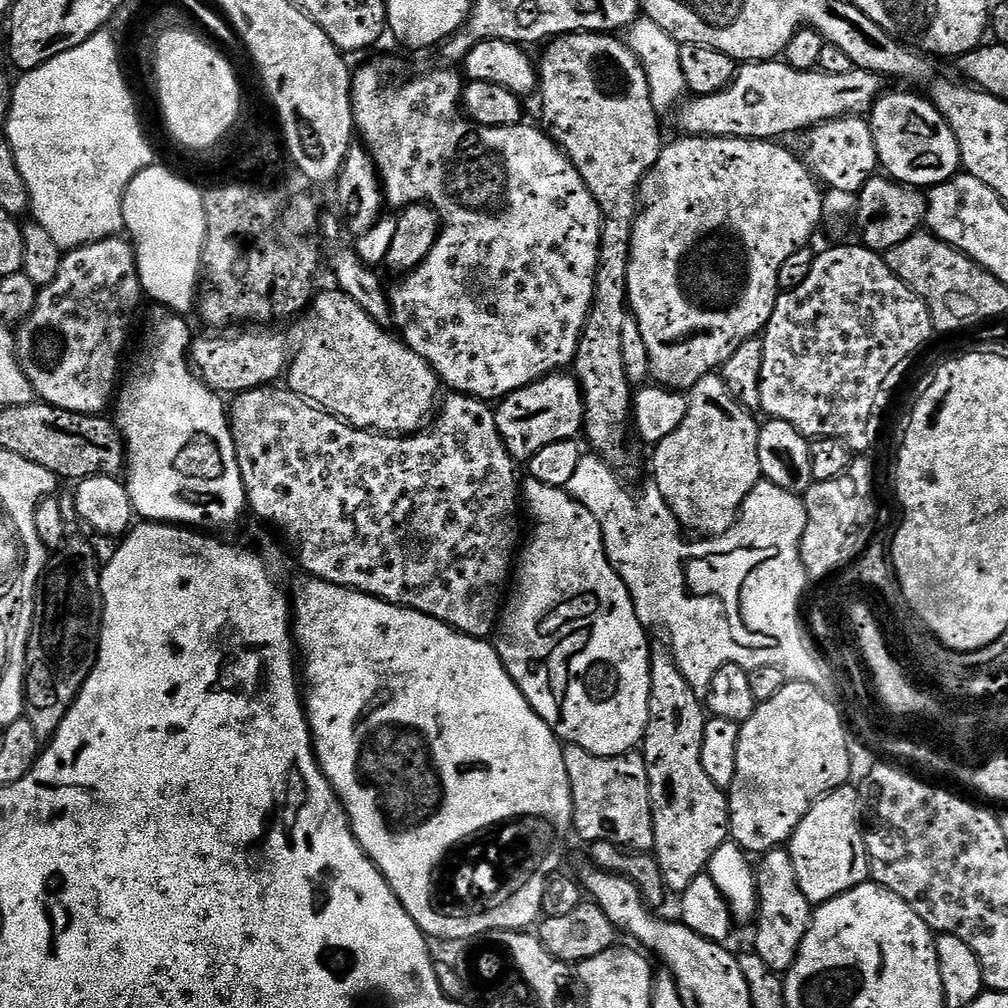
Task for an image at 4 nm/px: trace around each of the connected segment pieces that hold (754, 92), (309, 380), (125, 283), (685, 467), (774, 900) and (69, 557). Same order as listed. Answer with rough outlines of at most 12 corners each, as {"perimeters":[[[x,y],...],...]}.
{"perimeters":[[[748,62],[689,99],[685,136],[775,141],[867,117],[877,72]],[[321,291],[287,387],[355,428],[421,431],[440,377]],[[124,238],[73,248],[15,333],[45,404],[113,403],[140,308]],[[719,374],[653,451],[655,491],[700,538],[762,479],[760,424]],[[787,847],[759,857],[756,945],[786,974],[812,925]],[[69,527],[35,599],[26,719],[51,740],[90,678],[102,565]]]}

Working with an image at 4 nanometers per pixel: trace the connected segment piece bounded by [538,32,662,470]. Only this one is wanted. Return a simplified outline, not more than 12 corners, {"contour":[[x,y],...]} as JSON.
{"contour":[[570,32],[538,64],[544,124],[602,217],[574,375],[583,439],[635,462],[622,362],[640,183],[661,117],[623,39]]}

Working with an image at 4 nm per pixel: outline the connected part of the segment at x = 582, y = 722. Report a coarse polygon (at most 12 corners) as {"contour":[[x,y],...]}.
{"contour":[[522,484],[494,633],[564,744],[643,741],[650,639],[600,523]]}

